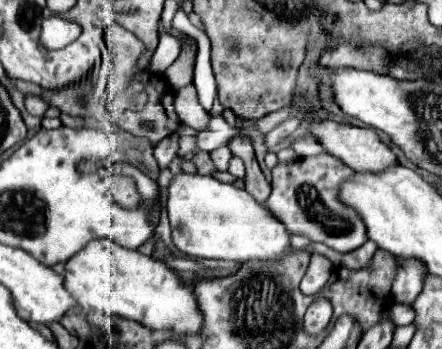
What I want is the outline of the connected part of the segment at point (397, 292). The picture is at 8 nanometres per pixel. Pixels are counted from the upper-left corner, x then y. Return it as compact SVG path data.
M398 260L398 264L400 272L396 274L396 280L392 284L392 296L402 304L412 304L412 300L416 300L422 290L422 278L426 274L426 268L418 260Z

